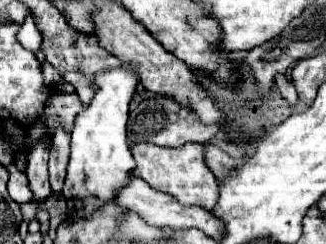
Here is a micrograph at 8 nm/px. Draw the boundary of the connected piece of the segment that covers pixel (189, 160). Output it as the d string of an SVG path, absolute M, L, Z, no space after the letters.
M139 142L139 144L131 146L131 152L137 162L133 176L143 178L151 188L171 194L173 198L177 198L185 206L193 204L193 206L201 206L201 208L211 210L217 204L219 184L203 160L203 146L201 144L187 142L187 146L179 146L179 150L173 150L173 148L165 148L165 146L153 146L151 142Z

